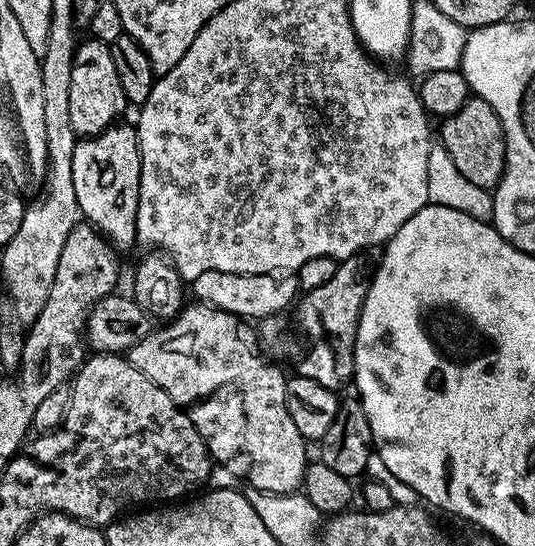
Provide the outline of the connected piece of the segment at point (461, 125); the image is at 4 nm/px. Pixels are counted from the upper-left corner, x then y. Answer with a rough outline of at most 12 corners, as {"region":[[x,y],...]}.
{"region":[[472,96],[441,119],[440,144],[481,190],[498,185],[506,140],[496,112]]}

